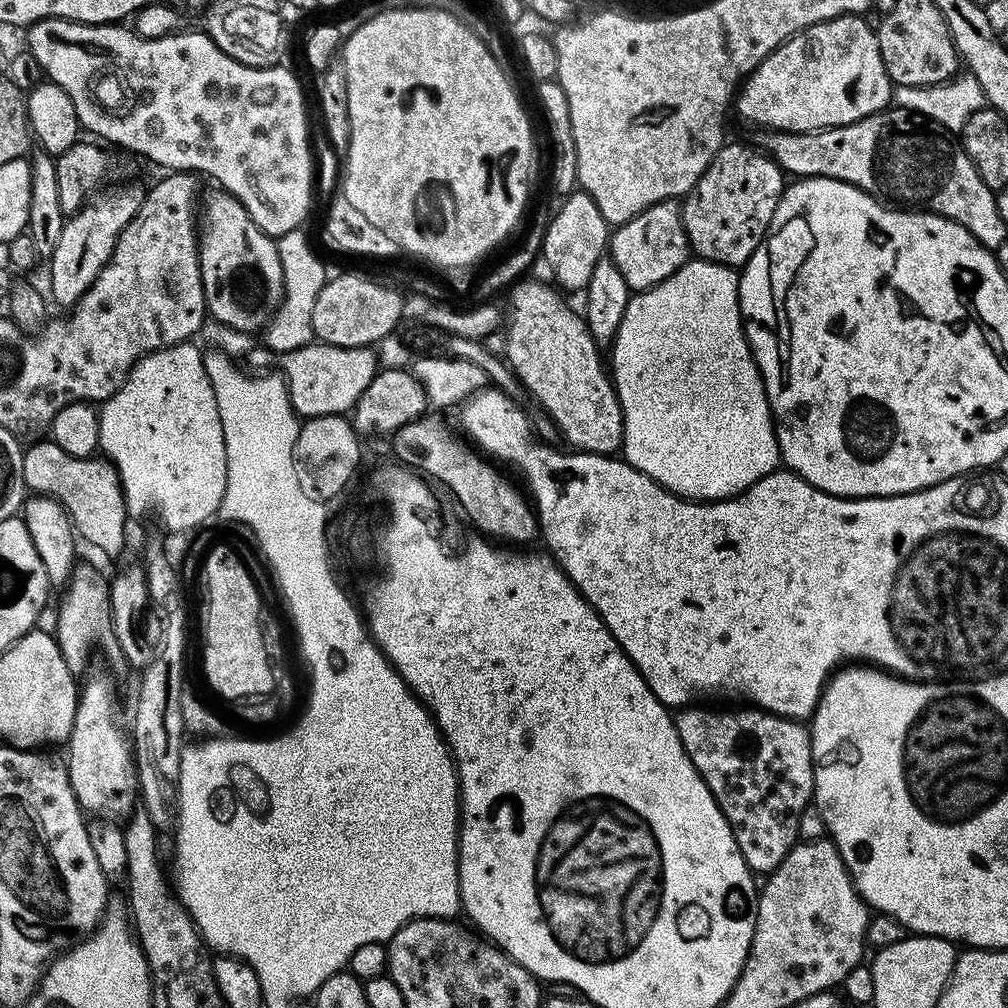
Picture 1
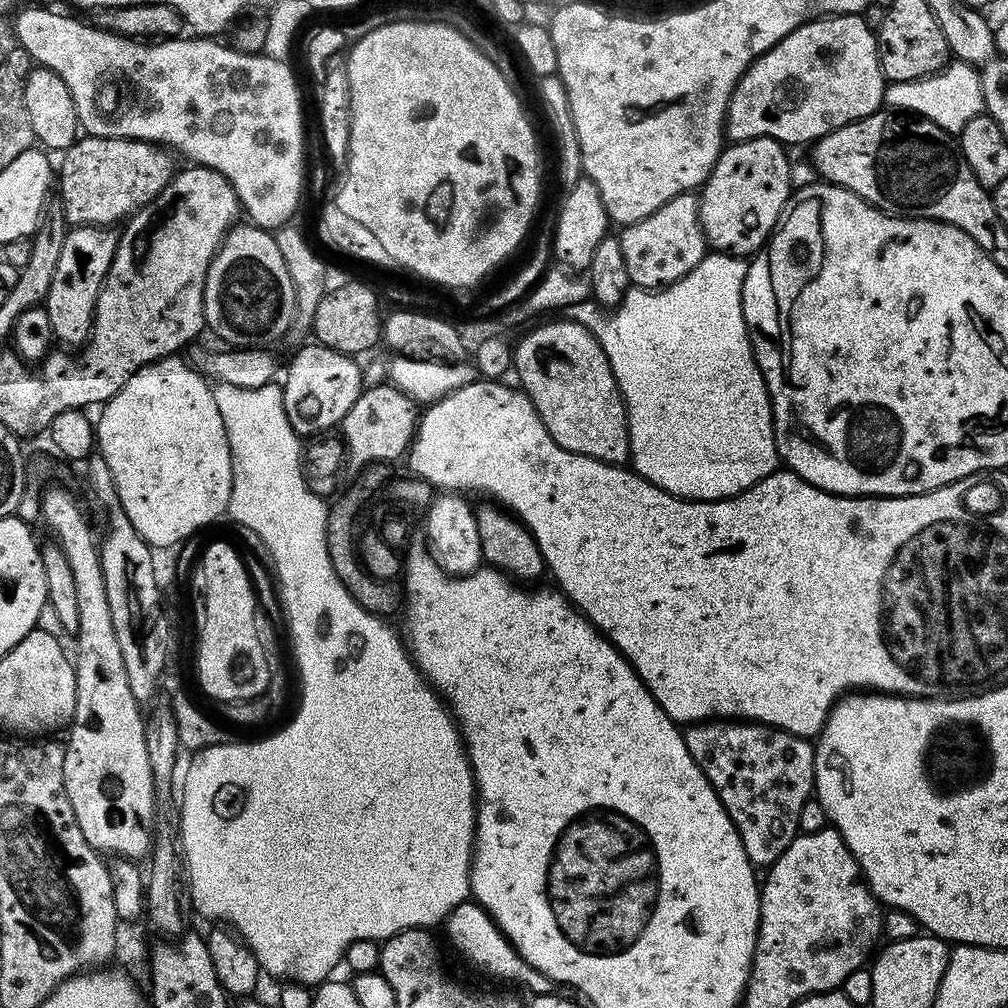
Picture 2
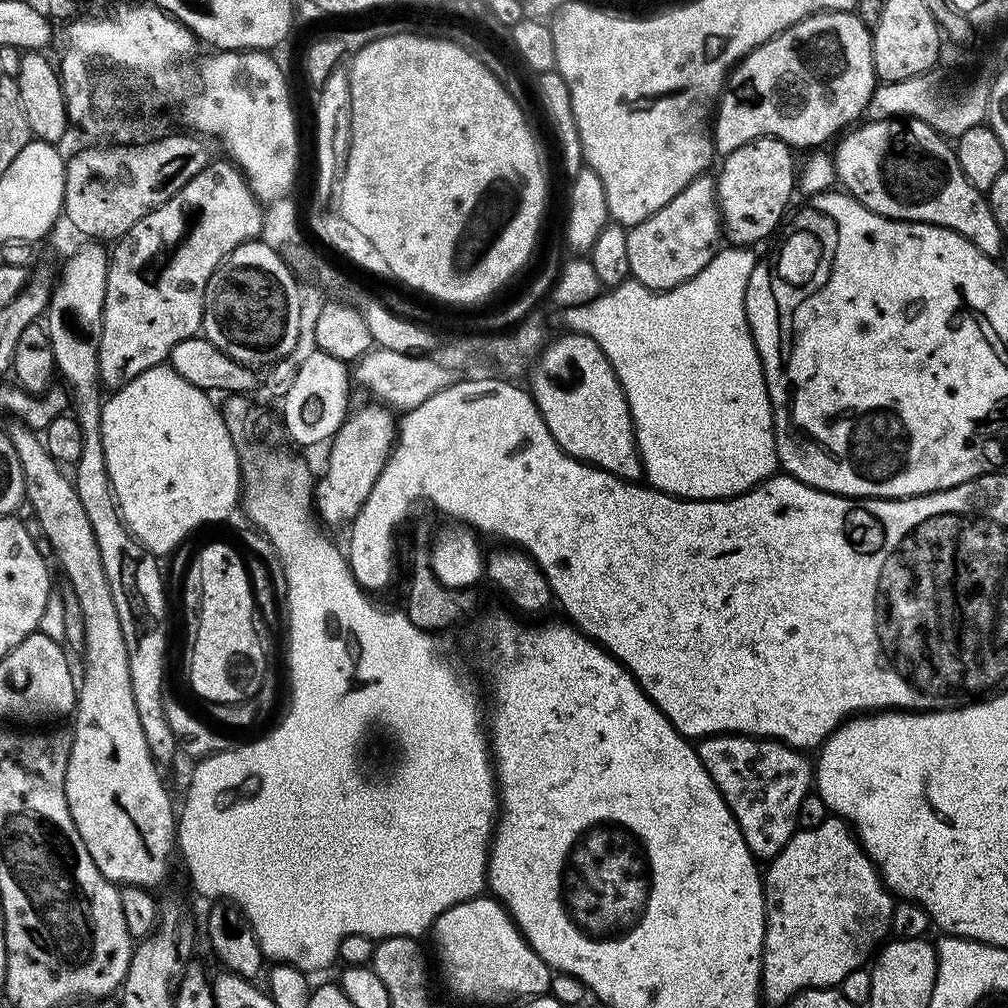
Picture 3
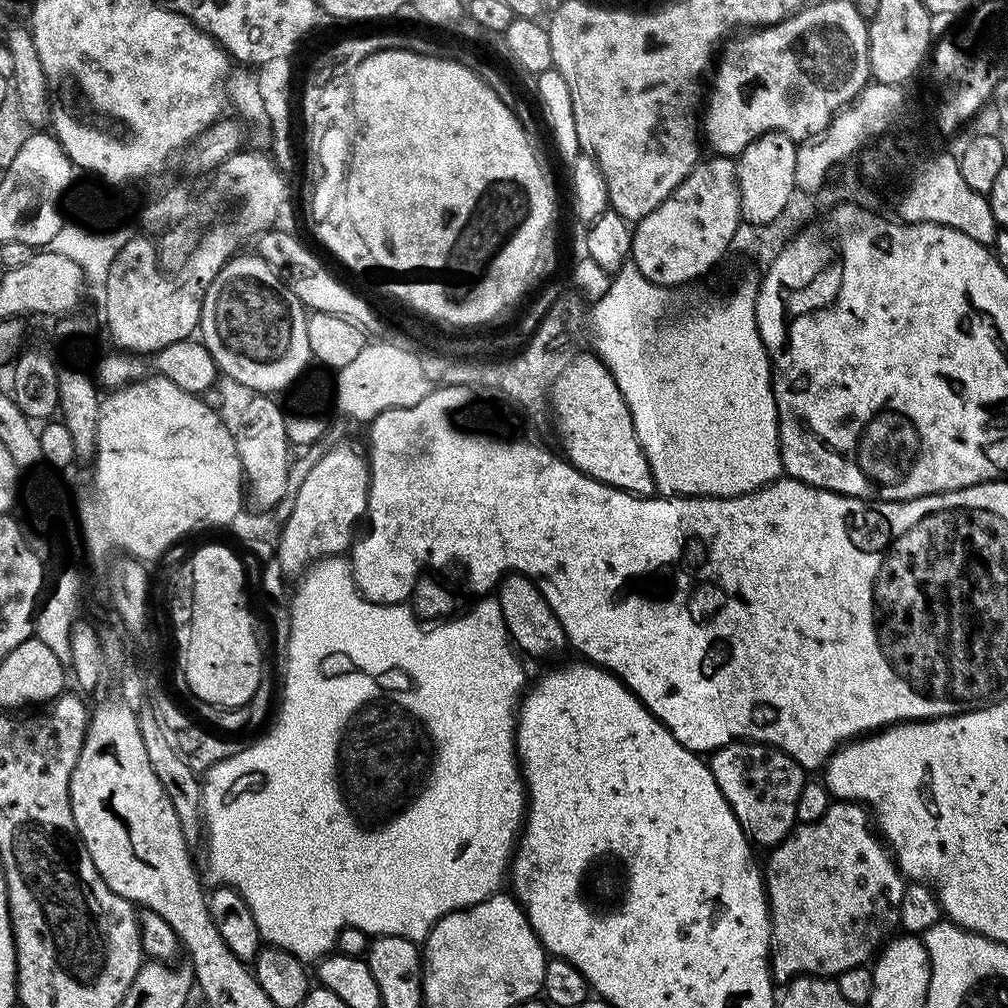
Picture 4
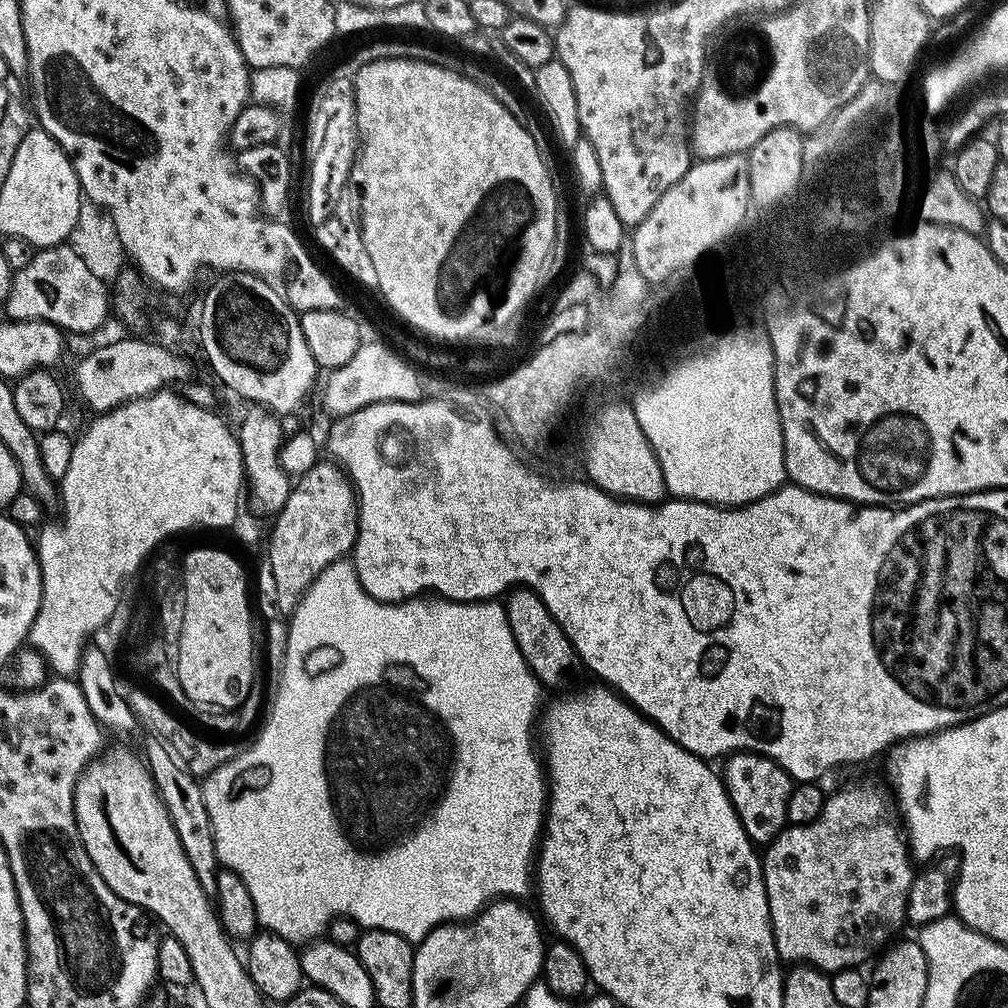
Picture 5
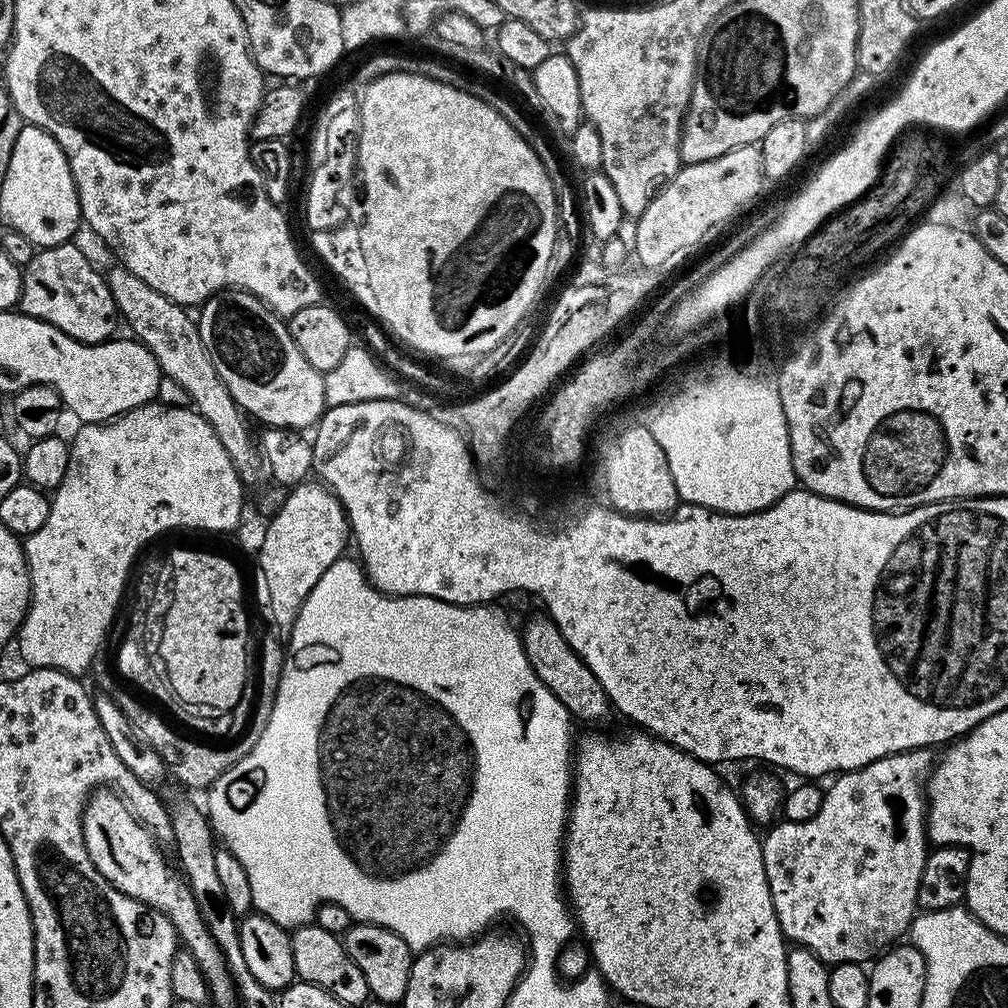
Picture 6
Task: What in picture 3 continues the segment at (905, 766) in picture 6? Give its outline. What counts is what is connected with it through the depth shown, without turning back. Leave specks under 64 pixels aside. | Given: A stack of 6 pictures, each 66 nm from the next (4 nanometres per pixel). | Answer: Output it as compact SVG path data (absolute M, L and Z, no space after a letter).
M829 818L822 826L796 831L767 868L762 876L764 953L760 959L765 1005L787 1005L808 988L836 988L846 974L869 963L870 954L889 935L894 896L884 887L849 821Z

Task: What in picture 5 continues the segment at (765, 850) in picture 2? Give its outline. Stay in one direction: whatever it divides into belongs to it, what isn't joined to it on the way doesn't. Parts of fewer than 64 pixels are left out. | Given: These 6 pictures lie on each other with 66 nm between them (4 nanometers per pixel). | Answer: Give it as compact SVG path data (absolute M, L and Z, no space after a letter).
M733 752L723 761L722 779L724 789L728 791L730 802L751 838L757 846L767 846L780 832L783 832L786 818L786 802L790 802L790 794L794 787L792 775L778 762L757 752Z

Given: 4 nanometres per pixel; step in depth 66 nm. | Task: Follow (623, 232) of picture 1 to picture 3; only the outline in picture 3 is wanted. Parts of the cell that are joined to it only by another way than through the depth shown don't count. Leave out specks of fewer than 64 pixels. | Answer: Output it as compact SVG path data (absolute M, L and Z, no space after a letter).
M711 175L699 176L662 210L650 214L627 229L626 258L630 258L630 276L653 292L666 292L694 278L710 262L722 240L720 208L716 204L716 181Z

